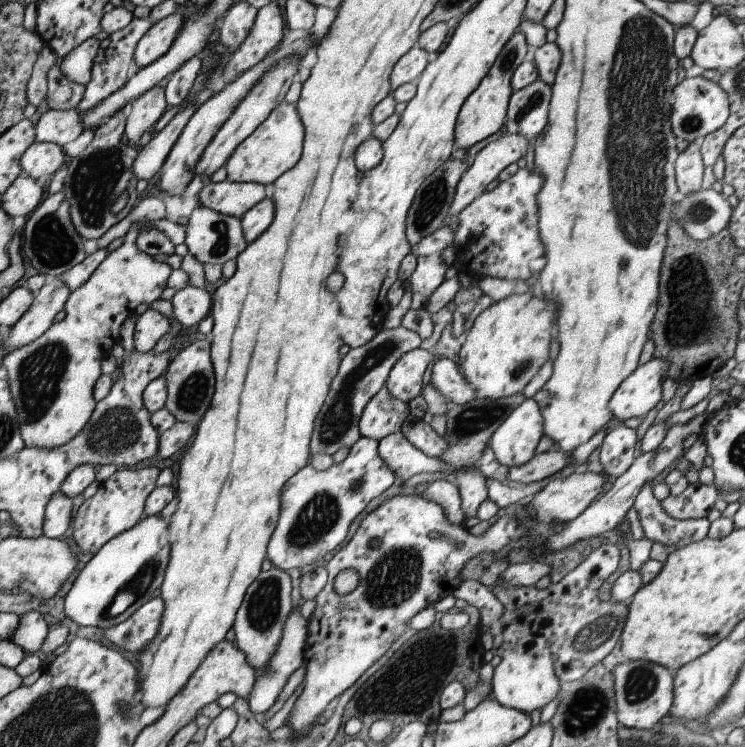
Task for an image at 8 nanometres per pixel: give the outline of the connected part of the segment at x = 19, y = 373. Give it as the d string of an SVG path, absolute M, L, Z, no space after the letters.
M123 244L107 254L85 285L70 292L63 309L65 318L61 322L52 323L34 342L7 352L2 367L7 375L24 447L58 448L69 443L85 427L96 404L92 391L101 375L100 360L109 354L112 345L119 344L118 331L124 320L133 313L131 308L135 310L135 306L149 306L157 301L170 273L171 268L167 264L155 262L153 257L135 248L135 244Z

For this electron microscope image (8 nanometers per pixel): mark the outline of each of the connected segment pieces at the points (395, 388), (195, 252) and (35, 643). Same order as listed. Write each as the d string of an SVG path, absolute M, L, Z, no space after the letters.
M419 348L407 352L397 360L384 383L385 391L401 403L409 401L419 394L423 374L429 366L429 362L434 362L435 356L429 351Z
M203 206L195 208L187 224L184 226L184 242L188 254L193 256L201 265L219 264L222 266L229 260L236 259L247 246L240 230L240 220L228 215L223 215Z
M27 610L19 616L17 628L7 640L21 648L24 654L37 652L47 635L49 623L37 610Z

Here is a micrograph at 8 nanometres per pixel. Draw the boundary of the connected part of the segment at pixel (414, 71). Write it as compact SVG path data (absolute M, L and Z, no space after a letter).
M413 46L407 54L397 60L388 78L390 94L403 84L417 80L427 67L426 55L418 46Z

